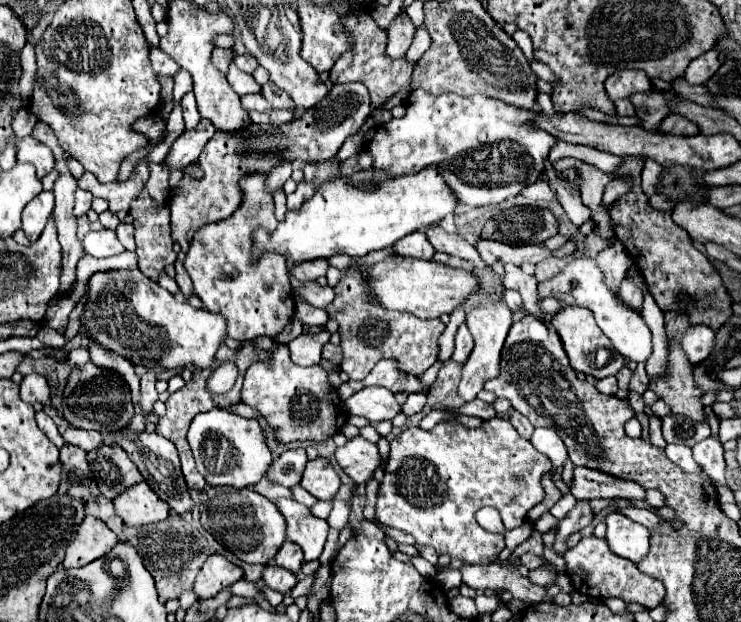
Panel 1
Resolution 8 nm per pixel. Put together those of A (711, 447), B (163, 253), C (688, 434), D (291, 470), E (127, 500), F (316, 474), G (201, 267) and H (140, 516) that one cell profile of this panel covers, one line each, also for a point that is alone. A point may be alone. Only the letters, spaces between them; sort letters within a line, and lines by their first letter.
A
B
C
D
E H
F
G

